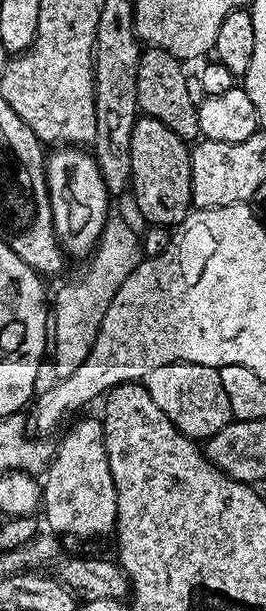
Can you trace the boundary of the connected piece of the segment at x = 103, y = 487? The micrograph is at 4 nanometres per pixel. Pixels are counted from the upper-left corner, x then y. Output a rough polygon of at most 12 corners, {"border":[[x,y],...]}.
{"border":[[80,420],[55,445],[42,513],[57,537],[116,527],[104,426]]}

